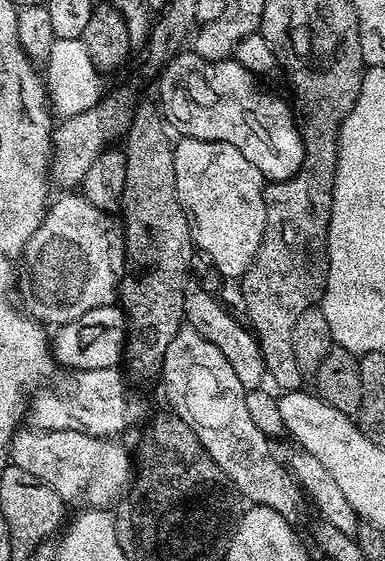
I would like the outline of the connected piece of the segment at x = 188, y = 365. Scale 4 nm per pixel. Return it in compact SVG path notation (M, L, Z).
M180 327L173 342L167 344L163 355L162 376L163 388L171 403L170 411L181 422L185 422L185 426L189 426L209 458L213 458L213 462L221 466L230 487L236 493L239 491L245 499L251 500L247 502L252 505L271 508L288 518L294 517L294 512L299 508L300 493L284 465L282 468L275 461L270 442L255 425L251 408L247 405L248 389L237 382L237 376L233 374L233 368L229 366L225 354L221 354L221 350L213 346L213 342L201 338L201 334L194 332L191 327Z

